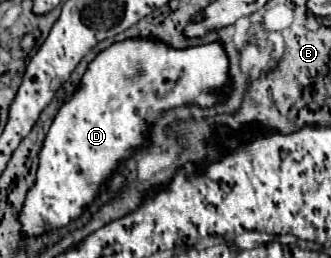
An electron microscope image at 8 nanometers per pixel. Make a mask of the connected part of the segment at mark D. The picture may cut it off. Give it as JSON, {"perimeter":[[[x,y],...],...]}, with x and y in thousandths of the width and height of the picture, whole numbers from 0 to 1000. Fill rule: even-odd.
{"perimeter":[[[438,147],[414,155],[372,155],[341,171],[335,186],[311,194],[263,264],[251,295],[251,326],[233,341],[221,380],[208,380],[172,457],[160,465],[148,519],[136,535],[124,605],[118,605],[118,659],[112,705],[82,744],[76,798],[63,814],[63,899],[76,915],[112,915],[136,891],[196,876],[208,853],[233,845],[251,822],[251,798],[269,791],[293,744],[311,729],[317,690],[353,651],[360,620],[396,605],[414,574],[438,566],[444,550],[444,426],[511,426],[547,403],[601,403],[601,411],[644,411],[668,388],[656,349],[692,357],[692,240],[662,163],[529,194],[492,163],[462,163]]]}

